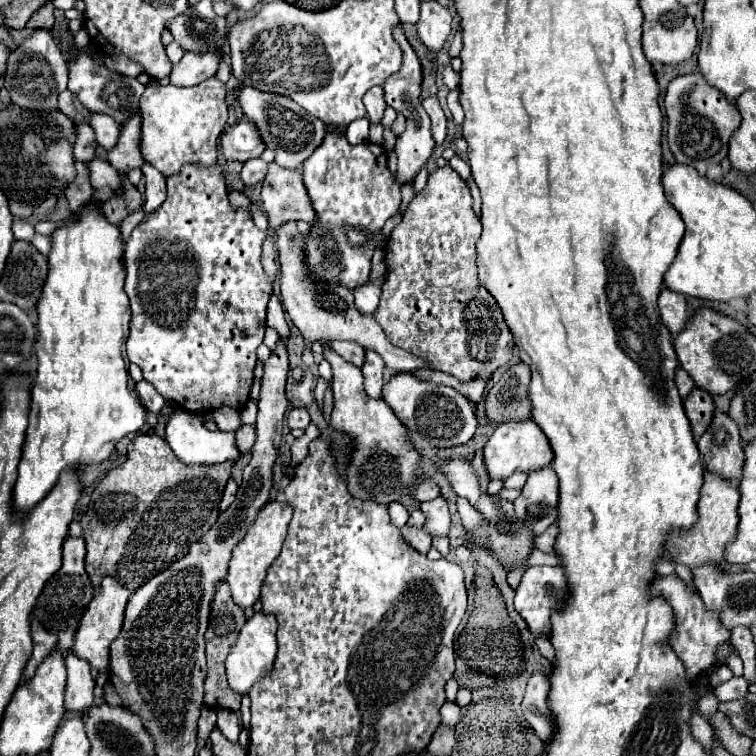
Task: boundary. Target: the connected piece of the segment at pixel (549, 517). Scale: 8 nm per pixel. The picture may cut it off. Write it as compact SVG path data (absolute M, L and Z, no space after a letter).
M550 465L528 475L514 507L516 517L536 535L542 535L558 519L558 479Z

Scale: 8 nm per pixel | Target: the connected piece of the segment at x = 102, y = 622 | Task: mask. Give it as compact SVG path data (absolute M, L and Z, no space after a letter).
M108 577L102 579L100 589L94 593L92 601L88 603L88 609L84 609L84 615L80 617L80 627L76 629L76 641L72 643L72 653L80 659L86 659L96 671L108 671L110 663L110 643L118 637L124 621L124 609L128 601L130 591L116 583L116 579Z

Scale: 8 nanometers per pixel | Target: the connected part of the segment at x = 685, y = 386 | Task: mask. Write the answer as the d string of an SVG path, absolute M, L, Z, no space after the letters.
M676 367L676 387L678 387L678 393L682 399L686 399L688 393L694 389L692 377L682 367Z

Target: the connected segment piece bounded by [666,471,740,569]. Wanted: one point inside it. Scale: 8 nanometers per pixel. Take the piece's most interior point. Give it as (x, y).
(718, 505)

